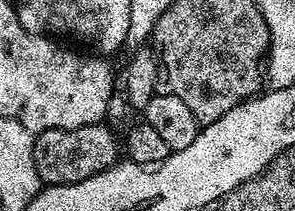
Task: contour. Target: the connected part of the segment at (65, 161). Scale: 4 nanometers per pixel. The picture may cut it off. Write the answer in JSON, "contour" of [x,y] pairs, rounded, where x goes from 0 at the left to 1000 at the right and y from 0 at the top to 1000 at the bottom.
{"contour":[[[315,578],[271,607],[149,616],[115,664],[115,791],[132,867],[156,882],[227,882],[298,834],[325,834],[363,806],[407,749],[407,654],[346,578]]]}

